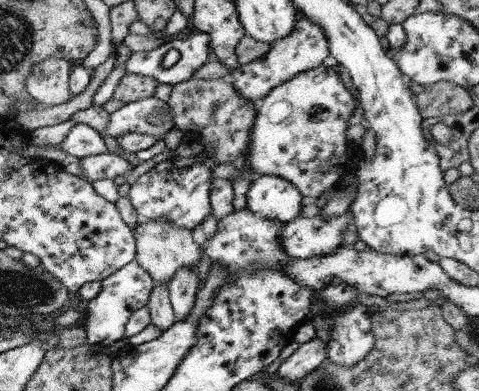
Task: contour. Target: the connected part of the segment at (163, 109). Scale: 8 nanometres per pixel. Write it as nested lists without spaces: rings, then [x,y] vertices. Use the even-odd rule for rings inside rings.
[[[151,96],[127,103],[110,113],[104,134],[114,139],[134,132],[160,138],[172,128],[172,111],[166,102]]]

